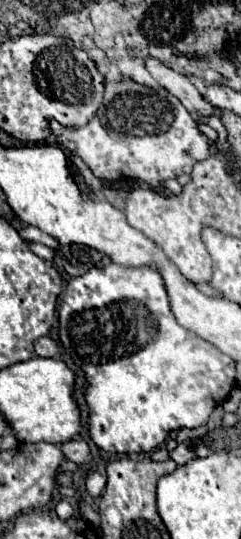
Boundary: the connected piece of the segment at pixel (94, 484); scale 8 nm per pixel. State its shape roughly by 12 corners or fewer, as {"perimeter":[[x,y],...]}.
{"perimeter":[[98,472],[86,476],[90,496],[100,496],[106,486],[106,476]]}

